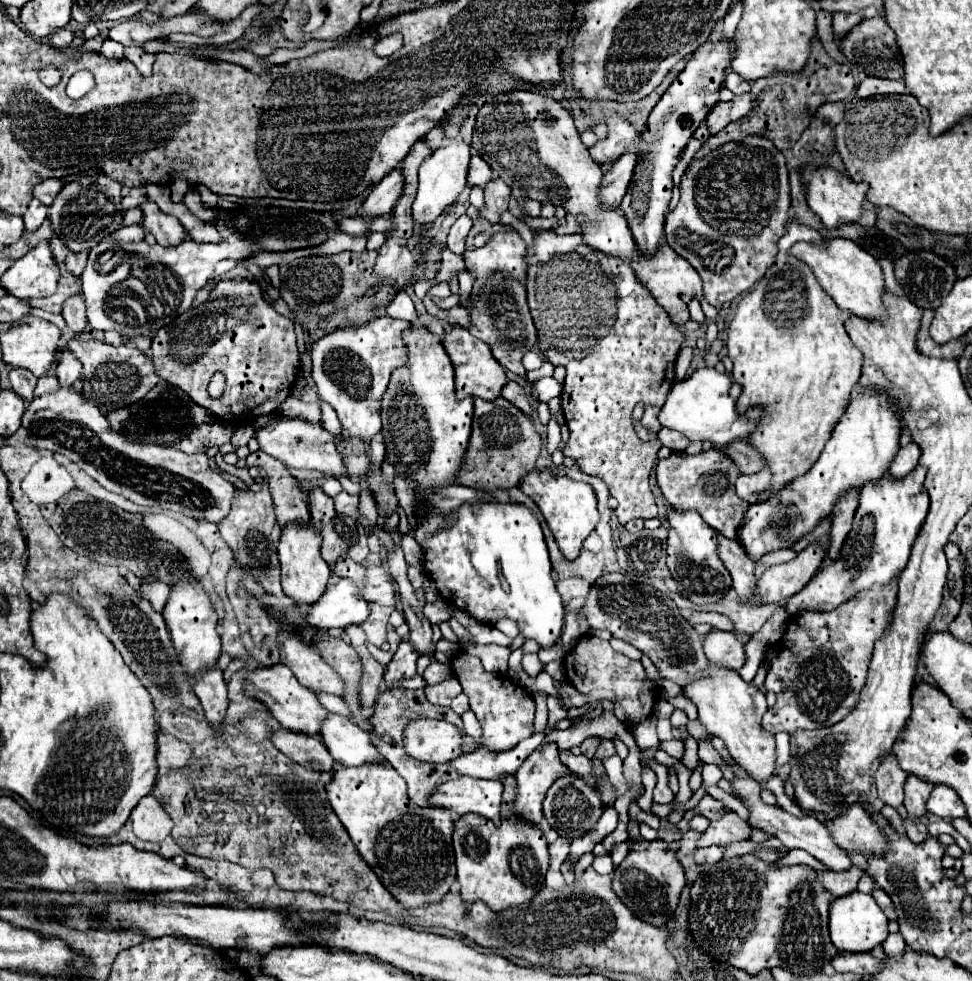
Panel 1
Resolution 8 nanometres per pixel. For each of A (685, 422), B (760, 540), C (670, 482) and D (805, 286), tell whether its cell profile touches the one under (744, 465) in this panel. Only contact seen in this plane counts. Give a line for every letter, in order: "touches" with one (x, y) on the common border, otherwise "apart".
A: touches (732, 441)
B: apart
C: touches (731, 460)
D: touches (759, 455)

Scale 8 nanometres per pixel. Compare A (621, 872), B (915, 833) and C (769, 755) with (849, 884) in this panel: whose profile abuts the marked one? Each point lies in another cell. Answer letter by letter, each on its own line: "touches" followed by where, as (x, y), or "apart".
A: apart
B: apart
C: apart

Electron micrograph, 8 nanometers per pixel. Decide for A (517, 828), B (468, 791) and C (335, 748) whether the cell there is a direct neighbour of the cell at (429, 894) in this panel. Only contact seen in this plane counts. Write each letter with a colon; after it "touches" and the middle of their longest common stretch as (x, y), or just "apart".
A: touches (453, 850)
B: touches (444, 808)
C: touches (358, 765)

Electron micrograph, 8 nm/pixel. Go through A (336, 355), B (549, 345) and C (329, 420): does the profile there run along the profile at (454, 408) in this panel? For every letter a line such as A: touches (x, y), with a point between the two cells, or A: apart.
A: touches (390, 376)
B: apart
C: apart

